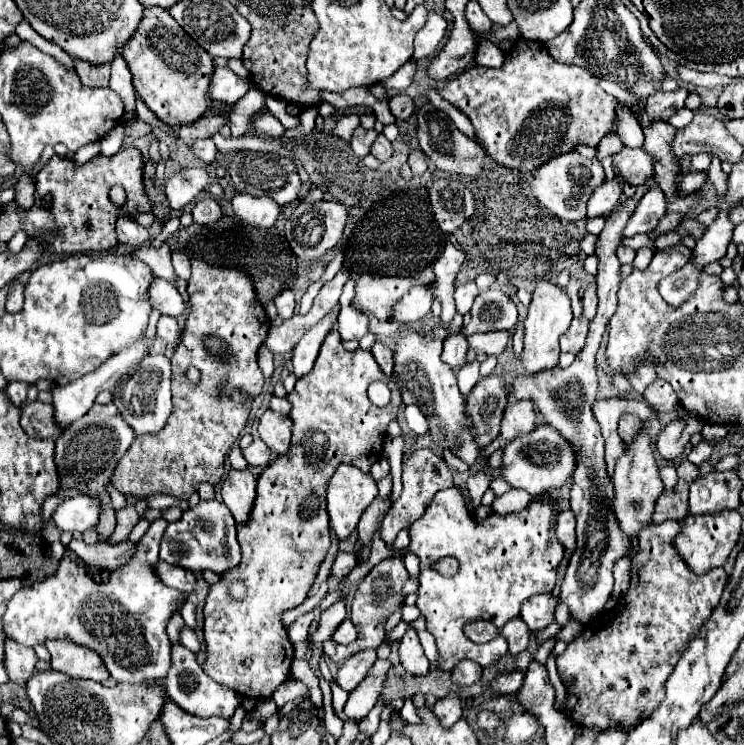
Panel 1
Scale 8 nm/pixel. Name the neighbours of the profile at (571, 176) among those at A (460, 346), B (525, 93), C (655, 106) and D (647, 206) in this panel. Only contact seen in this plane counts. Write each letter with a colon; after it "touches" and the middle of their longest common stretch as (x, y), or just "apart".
A: apart
B: touches (549, 159)
C: apart
D: apart

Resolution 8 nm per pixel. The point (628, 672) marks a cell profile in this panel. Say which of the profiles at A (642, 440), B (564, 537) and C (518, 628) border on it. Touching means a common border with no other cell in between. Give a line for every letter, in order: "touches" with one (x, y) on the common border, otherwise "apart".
A: touches (641, 529)
B: apart
C: apart

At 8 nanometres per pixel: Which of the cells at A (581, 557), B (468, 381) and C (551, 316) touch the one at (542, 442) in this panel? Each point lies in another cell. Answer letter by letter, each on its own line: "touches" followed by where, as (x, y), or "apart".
A: touches (568, 443)
B: apart
C: apart

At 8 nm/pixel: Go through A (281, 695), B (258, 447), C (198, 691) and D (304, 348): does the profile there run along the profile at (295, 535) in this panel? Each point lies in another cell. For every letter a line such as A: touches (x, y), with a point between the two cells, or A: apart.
A: touches (278, 686)
B: touches (268, 464)
C: touches (217, 681)
D: touches (318, 353)

